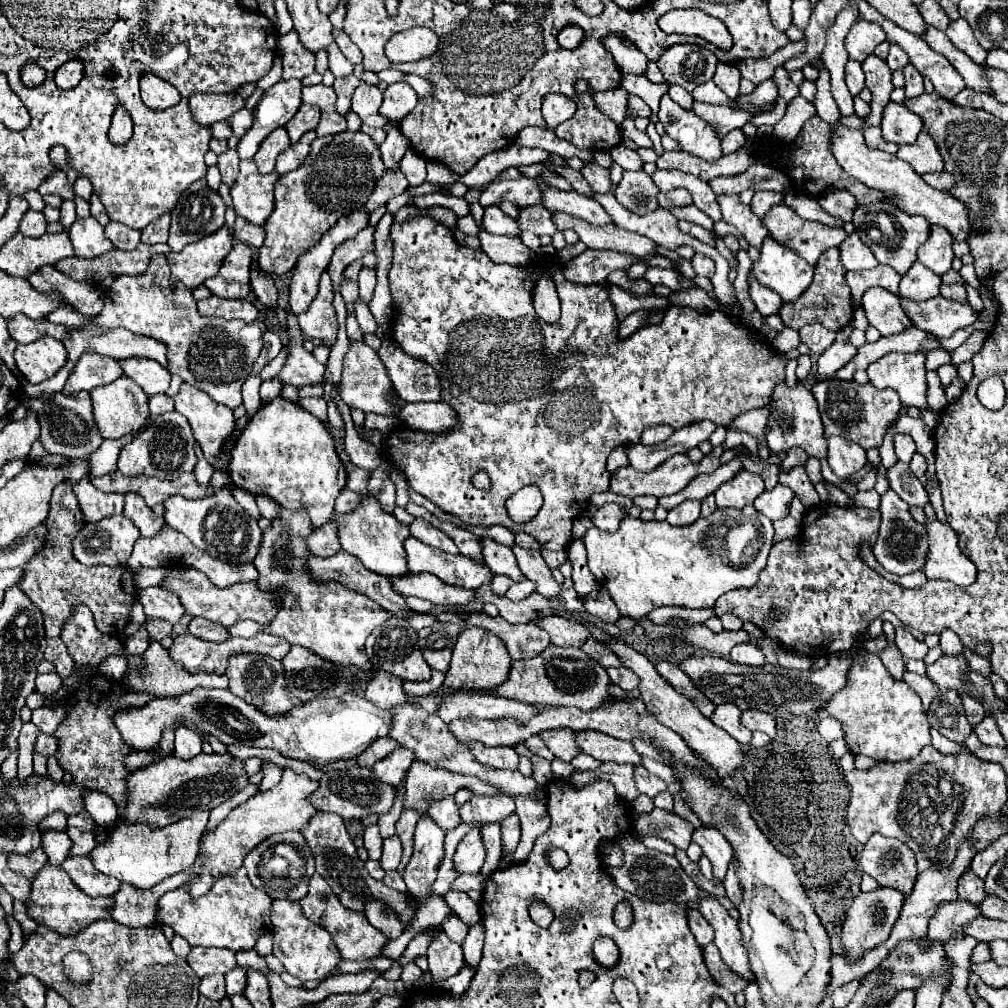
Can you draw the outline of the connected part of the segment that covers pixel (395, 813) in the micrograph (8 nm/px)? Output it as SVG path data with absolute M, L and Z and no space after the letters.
M398 787L398 789L400 789L400 795L398 795L398 801L394 801L394 805L392 805L392 811L390 811L388 815L382 815L382 817L378 819L380 835L382 835L384 839L388 839L388 837L392 837L392 835L394 835L396 821L398 821L400 813L402 813L402 795L404 795L404 787Z

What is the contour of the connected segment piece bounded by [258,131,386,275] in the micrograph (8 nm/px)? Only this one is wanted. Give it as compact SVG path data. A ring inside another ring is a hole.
M342 131L314 139L304 163L282 175L274 185L274 211L264 223L266 239L258 251L260 271L268 275L292 271L298 257L312 249L340 217L366 205L384 171L378 145L362 131Z

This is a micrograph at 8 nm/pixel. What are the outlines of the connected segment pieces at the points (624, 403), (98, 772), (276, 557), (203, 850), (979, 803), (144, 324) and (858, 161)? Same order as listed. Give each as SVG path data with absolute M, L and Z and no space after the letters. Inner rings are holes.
M410 217L402 223L394 223L392 225L392 239L394 239L394 261L392 261L392 269L388 273L388 279L390 279L390 291L392 291L392 297L394 297L394 305L396 305L396 317L392 321L394 339L404 349L406 355L412 355L420 361L426 361L428 365L432 365L436 369L436 373L440 377L440 389L442 389L440 399L456 411L458 423L456 423L456 427L452 427L444 433L430 433L430 431L410 429L404 423L400 423L388 435L388 439L384 441L382 451L394 467L402 469L402 473L408 479L408 485L416 493L428 497L442 511L460 517L468 525L478 525L478 527L504 525L512 533L524 531L524 533L532 535L536 541L540 541L542 547L546 547L550 551L562 551L572 541L572 523L574 523L574 519L588 511L590 497L594 493L604 493L604 491L610 489L610 473L606 471L606 459L616 447L626 447L626 445L638 443L642 431L648 429L648 427L654 427L654 425L670 425L674 429L682 429L684 425L690 425L690 423L696 423L696 421L702 421L702 419L710 419L716 425L726 425L728 427L734 421L734 417L738 417L740 413L750 411L750 409L766 407L772 401L772 393L774 393L776 385L784 381L784 367L786 367L784 355L774 353L772 347L768 347L766 343L760 343L756 337L752 337L750 335L752 331L748 331L740 321L730 319L722 311L700 313L692 307L670 305L667 309L667 315L664 315L660 325L640 327L634 333L634 335L640 335L640 337L628 337L628 339L622 341L622 339L618 339L616 313L614 313L614 307L608 299L608 293L606 293L604 285L574 285L574 283L562 281L562 271L558 269L556 275L554 275L554 281L556 281L558 297L560 297L560 303L562 303L562 317L558 319L558 323L544 323L534 313L534 305L532 305L534 277L538 277L538 267L536 265L528 265L528 267L522 269L522 267L492 263L490 257L484 251L472 251L468 247L458 245L452 231L446 229L444 225L440 225L438 221L434 221L432 217ZM612 407L620 407L620 419L616 417ZM478 471L488 473L490 483L492 483L492 491L478 491L472 485L472 477ZM526 485L536 485L540 489L540 493L544 497L544 505L542 505L540 513L530 523L518 525L508 517L508 511L506 511L504 503L506 503L508 497L512 497L518 489L522 489Z
M76 605L72 609L72 615L64 621L62 625L62 641L68 649L68 655L74 659L76 669L72 671L70 677L62 681L62 687L68 691L66 705L68 713L64 721L58 725L54 737L58 739L58 749L56 749L56 761L58 765L72 775L76 785L84 785L88 789L98 789L106 795L110 795L118 807L118 819L112 825L94 829L94 837L98 843L104 843L108 839L108 831L116 829L122 825L124 819L124 807L126 807L126 777L132 773L124 759L130 751L134 751L130 745L124 743L120 737L120 731L114 725L114 715L122 709L132 709L132 707L142 707L148 701L154 699L152 693L146 691L130 691L122 681L116 679L106 679L100 675L98 667L108 655L120 655L126 657L128 661L128 671L142 669L146 665L144 657L140 655L128 655L124 651L124 643L108 633L100 633L94 625L94 617L86 605Z
M282 507L280 511L282 517L272 521L272 527L262 535L262 545L254 565L260 573L260 589L288 589L288 593L284 595L272 625L266 629L262 629L262 625L254 625L254 621L240 621L228 631L234 637L252 637L256 631L262 631L282 637L290 645L302 645L330 663L370 671L372 665L364 651L364 643L374 627L386 623L392 615L366 595L342 589L342 585L334 585L334 581L330 581L330 585L314 585L314 581L302 573L302 557L310 553L306 549L306 535L312 533L310 525L306 525L306 513L286 513Z
M284 767L284 775L280 783L268 791L260 791L246 803L238 805L228 813L228 817L216 827L214 833L202 835L200 841L200 855L204 855L204 867L200 875L194 875L190 879L190 895L200 897L202 893L208 893L212 885L212 869L226 873L242 867L242 861L250 849L254 849L260 841L264 841L268 835L282 833L286 829L304 829L306 823L316 815L316 807L312 805L310 797L318 789L318 781L310 781L308 775L296 773L290 767Z
M926 745L922 753L910 761L878 763L870 771L846 771L846 785L850 785L850 797L846 797L846 825L850 825L850 831L856 837L856 841L866 845L874 833L894 837L914 851L918 871L930 867L948 867L954 861L958 841L962 841L962 837L970 833L974 821L978 821L982 813L1002 811L1002 805L1006 801L1006 773L998 763L980 761L968 749L962 749L956 755L944 755L932 745Z
M152 257L146 273L130 277L116 277L108 297L104 299L104 309L96 319L90 319L98 327L116 329L124 327L136 335L154 337L168 347L166 369L180 375L186 383L208 393L216 403L236 409L242 403L242 383L252 371L252 363L262 349L262 335L266 325L258 319L254 323L244 323L238 319L204 317L196 309L192 291L184 285L170 287L170 269L166 257Z
M836 123L834 127L836 127L836 131L832 133L830 147L832 147L836 161L842 165L842 169L846 169L846 173L856 177L864 185L870 185L872 189L882 189L886 193L892 193L892 197L890 197L892 205L900 207L906 213L922 215L934 225L946 227L948 233L952 235L952 239L966 241L970 237L970 223L966 217L966 207L960 205L960 201L956 201L950 193L944 193L944 191L938 191L938 189L926 185L924 179L914 173L910 163L898 159L896 155L882 153L878 149L870 149L866 145L864 133L860 129L848 129L842 123Z

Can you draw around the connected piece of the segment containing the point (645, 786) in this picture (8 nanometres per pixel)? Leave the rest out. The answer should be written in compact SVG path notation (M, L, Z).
M636 767L636 769L634 769L634 781L636 781L638 791L644 793L644 795L648 795L648 797L652 797L652 799L654 799L656 795L660 795L662 791L666 791L666 787L668 787L660 777L648 773L648 771L642 769L642 767Z

